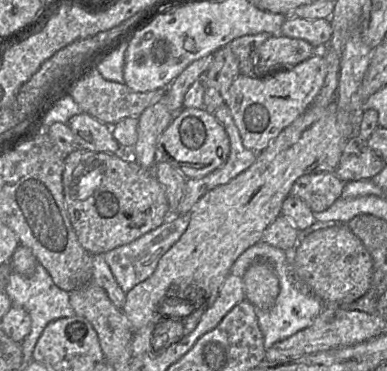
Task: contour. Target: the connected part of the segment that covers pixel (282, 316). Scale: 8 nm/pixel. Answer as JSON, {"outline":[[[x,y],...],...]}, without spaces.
{"outline":[[[264,240],[259,241],[242,252],[232,264],[230,272],[242,277],[250,265],[260,260],[271,264],[279,280],[279,294],[275,299],[273,307],[270,310],[255,308],[258,325],[263,334],[264,347],[267,349],[274,343],[284,340],[309,326],[322,312],[324,304],[295,279],[290,264],[290,253],[270,245]]]}

